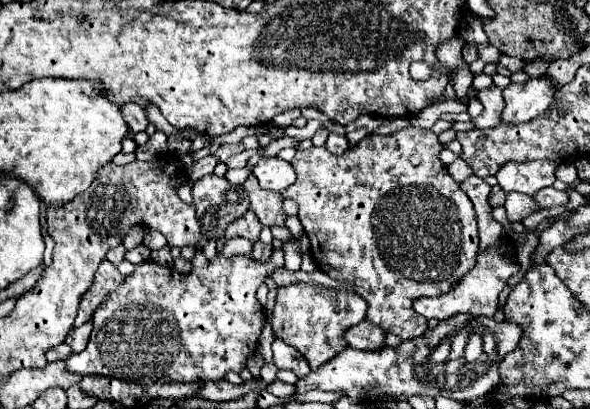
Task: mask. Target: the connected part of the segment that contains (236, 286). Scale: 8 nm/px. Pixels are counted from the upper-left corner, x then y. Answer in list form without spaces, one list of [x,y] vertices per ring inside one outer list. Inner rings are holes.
[[[274,249],[270,261],[258,263],[250,257],[222,257],[216,255],[208,267],[192,269],[188,275],[174,271],[172,267],[162,267],[154,261],[136,265],[134,275],[126,277],[116,293],[106,297],[106,301],[96,309],[92,323],[92,335],[88,347],[82,353],[74,353],[66,361],[70,373],[80,375],[108,375],[116,379],[126,379],[140,385],[170,383],[170,381],[224,381],[228,371],[240,373],[246,367],[246,359],[256,351],[258,337],[264,327],[264,307],[256,299],[258,287],[272,269],[284,265],[284,251]],[[118,311],[118,319],[110,323],[110,315]]]

